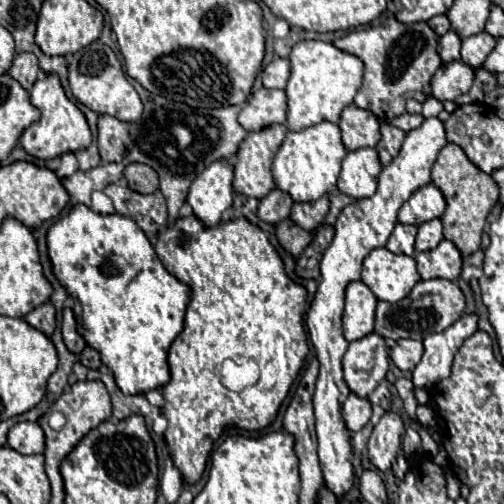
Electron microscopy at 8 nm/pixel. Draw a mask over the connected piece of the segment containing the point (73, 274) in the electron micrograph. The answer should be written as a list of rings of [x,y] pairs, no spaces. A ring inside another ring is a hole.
[[[74,205],[68,215],[58,219],[48,231],[48,255],[54,265],[54,275],[66,287],[74,301],[74,317],[80,335],[90,347],[102,355],[102,363],[114,373],[116,385],[124,395],[138,395],[152,389],[162,389],[170,381],[168,371],[168,347],[180,335],[184,325],[184,313],[190,301],[190,287],[170,275],[154,253],[150,241],[142,229],[124,215],[98,215],[86,205]],[[104,261],[120,265],[116,277],[104,277],[100,269]]]

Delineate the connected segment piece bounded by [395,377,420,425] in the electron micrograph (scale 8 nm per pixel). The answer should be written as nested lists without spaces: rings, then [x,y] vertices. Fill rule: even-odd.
[[[401,377],[397,379],[395,387],[398,391],[400,398],[403,401],[406,415],[420,425],[420,422],[416,419],[415,412],[418,406],[418,402],[416,401],[413,394],[414,385],[412,381],[405,377]]]

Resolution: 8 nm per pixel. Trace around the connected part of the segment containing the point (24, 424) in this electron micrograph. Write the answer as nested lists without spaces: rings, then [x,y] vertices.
[[[20,421],[8,431],[8,445],[22,455],[44,453],[44,431],[34,421]]]

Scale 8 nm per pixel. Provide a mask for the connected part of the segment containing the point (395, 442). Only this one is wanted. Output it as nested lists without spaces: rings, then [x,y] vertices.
[[[386,413],[374,427],[368,441],[368,459],[374,469],[388,471],[400,451],[404,421],[398,413]]]

